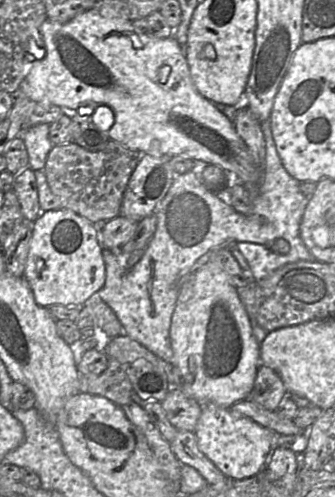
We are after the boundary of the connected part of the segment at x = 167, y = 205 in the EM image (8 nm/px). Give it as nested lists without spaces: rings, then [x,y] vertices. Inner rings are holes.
[[[270,121],[261,122],[261,129],[266,149],[265,166],[258,194],[252,200],[252,210],[248,215],[240,214],[231,205],[224,203],[217,197],[216,193],[211,192],[205,187],[200,174],[191,170],[175,176],[167,194],[157,205],[153,213],[157,218],[155,233],[150,239],[144,255],[137,264],[130,269],[126,269],[126,260],[129,258],[128,254],[114,254],[109,249],[102,250],[102,257],[105,263],[105,283],[96,294],[115,313],[127,336],[171,364],[173,362],[173,350],[169,331],[181,287],[181,278],[188,275],[197,260],[208,251],[216,247],[223,247],[226,242],[237,241],[236,248],[246,259],[253,275],[252,283],[245,287],[236,288],[237,294],[247,312],[253,335],[259,343],[265,339],[268,331],[264,330],[256,320],[254,281],[266,278],[278,268],[289,263],[317,261],[304,245],[300,235],[300,224],[309,198],[300,190],[300,182],[289,175],[282,165],[272,136]],[[277,238],[285,239],[289,243],[290,250],[288,254],[280,255],[268,250],[264,246],[266,243]]]

